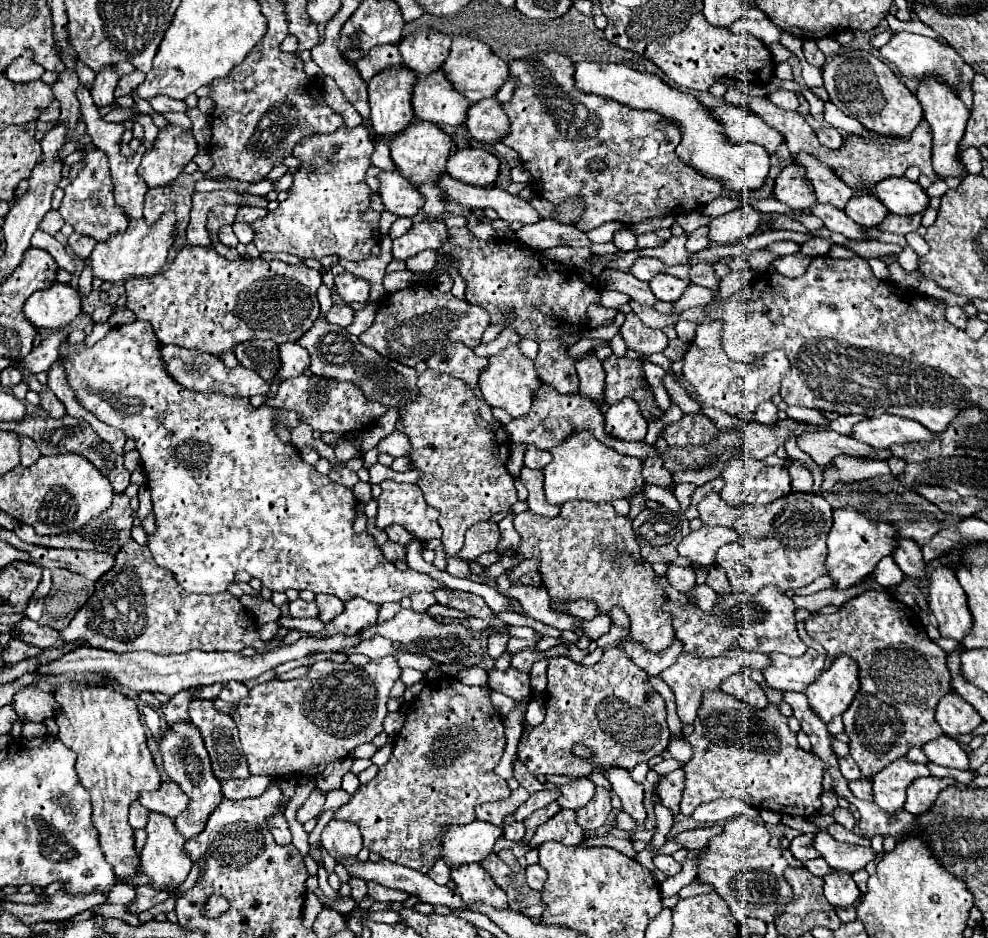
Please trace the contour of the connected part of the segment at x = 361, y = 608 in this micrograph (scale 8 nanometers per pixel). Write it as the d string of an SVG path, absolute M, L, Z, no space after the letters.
M361 598L349 600L349 602L345 602L343 614L337 616L335 620L331 620L329 624L325 624L323 630L315 636L333 636L333 634L353 636L353 634L361 632L361 628L367 628L369 624L375 624L377 614L379 614L377 604L369 604L367 600L361 600Z

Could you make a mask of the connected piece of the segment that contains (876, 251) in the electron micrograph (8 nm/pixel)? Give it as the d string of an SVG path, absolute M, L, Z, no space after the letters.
M849 240L845 246L861 258L877 258L877 256L899 254L901 252L899 244L887 244L887 242L875 242L875 240L871 240L871 242L851 242Z

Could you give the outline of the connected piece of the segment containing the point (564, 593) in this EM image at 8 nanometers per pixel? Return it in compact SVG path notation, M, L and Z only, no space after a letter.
M574 500L565 503L559 513L559 518L546 518L533 514L530 510L519 513L519 518L513 518L515 530L521 534L523 542L519 552L525 558L537 558L541 562L539 572L543 576L543 584L549 590L549 596L555 600L579 600L587 598L597 602L599 610L607 614L613 606L621 606L633 624L633 640L643 644L649 652L663 652L673 642L673 624L671 616L661 610L667 600L665 590L653 580L655 572L649 562L645 562L639 554L639 546L635 542L631 520L619 516L613 510L613 504L607 502L594 503L589 500Z

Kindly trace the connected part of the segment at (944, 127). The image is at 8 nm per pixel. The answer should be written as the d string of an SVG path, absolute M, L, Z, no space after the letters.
M921 80L917 86L917 98L925 110L925 120L929 122L929 126L933 130L933 170L941 178L963 174L965 166L961 162L957 162L957 146L959 146L959 140L963 138L971 112L961 102L957 92L953 92L953 88L949 88L947 84L941 84L937 80Z

